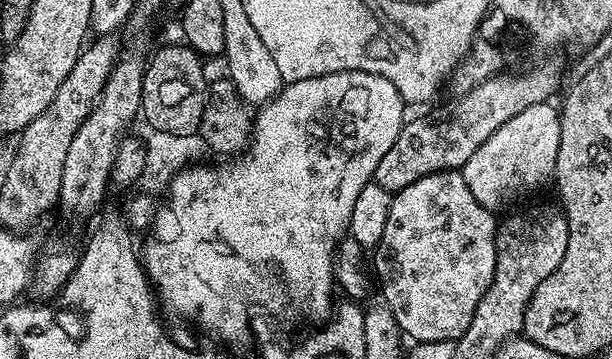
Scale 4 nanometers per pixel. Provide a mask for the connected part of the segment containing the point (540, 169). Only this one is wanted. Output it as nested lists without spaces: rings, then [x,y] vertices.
[[[551,101],[530,104],[530,108],[518,112],[518,116],[506,120],[506,124],[502,124],[502,128],[498,128],[498,132],[494,132],[462,167],[470,192],[474,192],[474,200],[478,200],[482,208],[499,212],[515,198],[538,189],[543,182],[553,181],[558,160],[560,112],[552,105]]]

